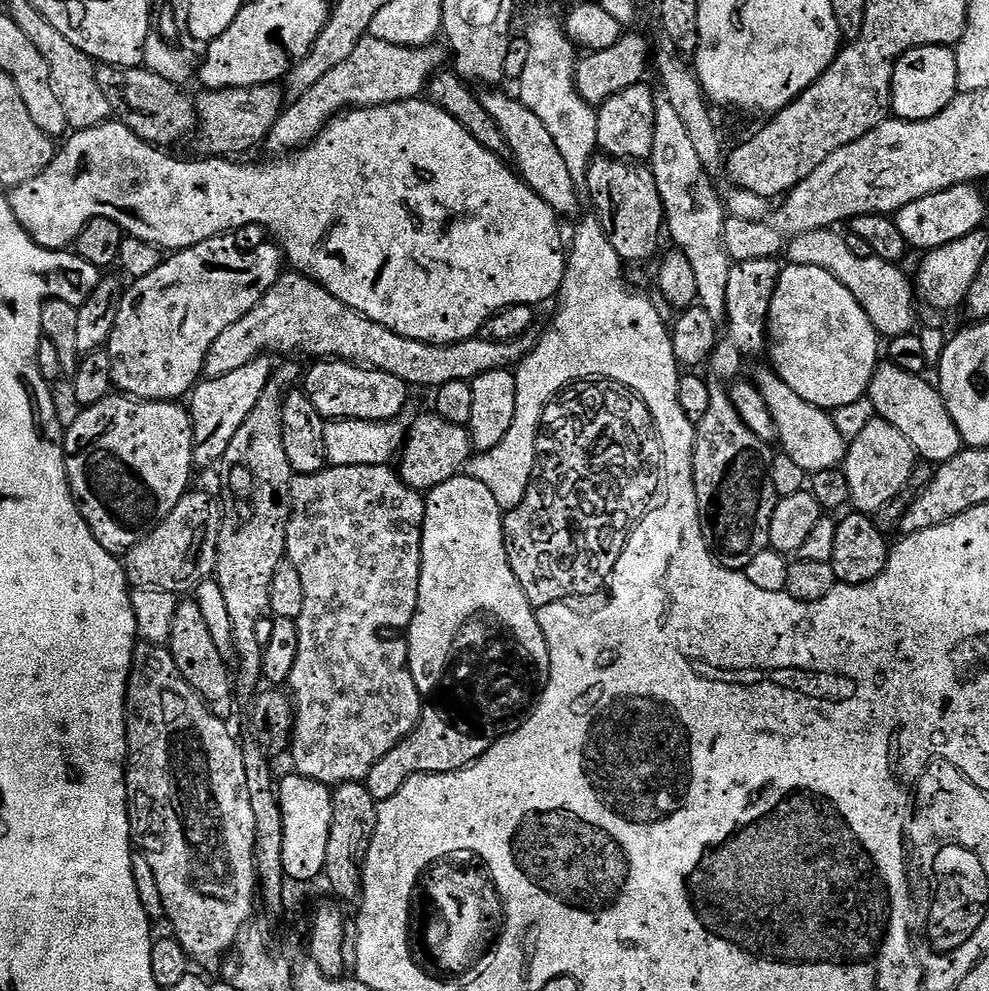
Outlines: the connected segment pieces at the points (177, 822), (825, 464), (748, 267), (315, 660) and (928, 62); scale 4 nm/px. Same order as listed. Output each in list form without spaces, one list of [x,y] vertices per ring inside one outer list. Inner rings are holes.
[[[147,642],[137,643],[135,652],[132,653],[132,670],[128,674],[128,698],[126,701],[126,727],[128,730],[128,759],[126,761],[126,779],[128,781],[128,817],[132,823],[132,843],[139,851],[143,852],[145,858],[150,862],[150,870],[154,870],[154,878],[158,881],[158,891],[162,894],[162,906],[167,923],[172,923],[174,931],[174,939],[184,947],[184,953],[188,955],[189,961],[193,965],[201,964],[204,968],[216,968],[224,960],[224,955],[228,951],[237,947],[238,941],[245,935],[246,929],[249,927],[248,919],[252,916],[256,904],[258,908],[258,877],[256,874],[256,827],[254,826],[254,810],[250,806],[250,794],[246,790],[246,766],[244,765],[244,749],[241,741],[236,741],[232,737],[232,732],[227,728],[225,721],[221,717],[216,716],[211,710],[204,705],[202,698],[183,678],[180,677],[178,666],[174,662],[172,653],[168,651],[164,644],[150,644]]]
[[[764,366],[754,377],[754,383],[766,400],[766,406],[770,406],[770,414],[774,414],[776,440],[783,455],[802,466],[805,474],[840,468],[843,465],[848,444],[842,434],[838,434],[838,426],[834,426],[831,415],[825,409],[806,402],[806,398],[798,398],[798,394],[794,394],[794,390],[790,390],[790,386],[786,386],[786,382],[782,382],[782,378],[771,367]]]
[[[754,258],[738,260],[730,270],[730,282],[726,286],[726,323],[722,335],[717,339],[716,349],[712,352],[710,369],[716,376],[741,375],[744,359],[755,352],[764,352],[768,335],[768,311],[774,298],[776,283],[782,271],[781,261],[776,258]]]
[[[388,464],[378,466],[325,466],[318,474],[293,475],[292,513],[288,519],[287,563],[302,574],[302,590],[306,598],[302,602],[302,614],[296,619],[298,630],[298,658],[294,658],[294,670],[286,681],[290,699],[294,705],[292,764],[295,775],[305,776],[329,786],[338,784],[359,784],[367,781],[370,770],[379,760],[386,758],[394,746],[401,744],[416,729],[422,711],[422,694],[414,686],[414,678],[408,665],[408,627],[418,606],[418,582],[422,562],[422,530],[424,529],[425,497],[411,488],[399,471]]]
[[[922,46],[903,52],[894,66],[892,75],[891,115],[897,120],[925,120],[942,114],[958,95],[958,62],[951,47]]]

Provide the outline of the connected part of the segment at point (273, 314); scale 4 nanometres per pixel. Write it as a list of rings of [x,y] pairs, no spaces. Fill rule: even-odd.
[[[292,270],[281,275],[270,290],[234,326],[230,326],[215,340],[214,346],[210,346],[210,354],[204,363],[204,376],[209,380],[222,378],[222,374],[231,374],[234,370],[242,370],[246,362],[254,362],[254,358],[265,354],[277,354],[281,352],[284,358],[292,358],[295,352],[301,352],[304,356],[316,356],[312,358],[335,358],[347,360],[349,364],[358,364],[365,368],[377,368],[379,372],[394,374],[394,378],[402,378],[402,382],[416,388],[429,388],[435,390],[446,386],[446,382],[473,381],[490,370],[511,369],[520,363],[532,348],[536,345],[537,337],[532,334],[517,336],[514,340],[489,340],[487,338],[473,338],[463,340],[457,344],[427,344],[418,342],[414,338],[402,338],[402,334],[394,334],[394,330],[386,330],[378,322],[358,314],[350,306],[346,306],[334,294],[326,291],[321,284],[307,276]]]

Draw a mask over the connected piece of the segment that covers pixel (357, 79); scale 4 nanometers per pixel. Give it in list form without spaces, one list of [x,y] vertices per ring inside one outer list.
[[[370,35],[358,42],[346,62],[324,75],[306,94],[295,97],[281,112],[270,130],[266,148],[272,154],[287,154],[303,148],[327,126],[333,116],[354,108],[373,108],[403,100],[417,99],[427,89],[429,80],[445,67],[445,49],[433,42],[427,47],[407,48],[379,41]]]

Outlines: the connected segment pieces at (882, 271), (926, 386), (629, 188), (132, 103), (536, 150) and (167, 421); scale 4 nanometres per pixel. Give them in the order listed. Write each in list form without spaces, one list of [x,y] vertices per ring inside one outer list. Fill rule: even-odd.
[[[820,229],[791,237],[785,245],[785,259],[791,264],[818,266],[819,269],[834,274],[834,278],[838,278],[850,290],[850,294],[865,310],[881,337],[892,339],[909,335],[913,331],[912,326],[916,318],[916,292],[911,277],[904,274],[903,267],[886,262],[885,259],[877,256],[861,258],[858,254],[851,253],[844,236],[835,232],[837,231],[833,229]]]
[[[881,362],[874,370],[866,398],[874,402],[874,410],[879,419],[890,422],[894,430],[906,434],[906,442],[914,446],[921,461],[939,466],[957,456],[965,447],[965,443],[958,434],[958,426],[954,426],[954,418],[950,418],[950,410],[946,410],[946,402],[939,387],[933,381],[931,384],[924,379],[928,378],[923,375],[915,376],[906,370],[898,370],[898,366],[890,362]]]
[[[597,154],[592,157],[588,167],[588,183],[586,185],[588,196],[592,199],[595,215],[600,217],[600,224],[606,230],[606,238],[610,238],[610,246],[618,250],[621,261],[625,265],[640,264],[648,260],[656,251],[659,253],[660,232],[665,231],[664,203],[658,194],[658,182],[654,182],[654,174],[651,167],[640,162],[617,160],[611,156]]]
[[[100,64],[96,69],[98,87],[106,94],[113,117],[127,131],[153,146],[176,144],[193,135],[196,127],[196,108],[193,97],[184,93],[179,84],[170,82],[146,67],[123,68],[113,64]]]
[[[488,90],[480,96],[482,106],[486,106],[486,114],[498,122],[498,130],[508,143],[508,150],[511,159],[516,159],[514,163],[515,171],[520,179],[524,180],[538,198],[542,198],[550,207],[554,209],[557,217],[572,216],[580,208],[580,196],[578,186],[574,178],[570,178],[570,170],[566,167],[566,161],[558,151],[558,146],[554,143],[554,138],[546,131],[546,126],[542,126],[542,121],[536,117],[532,111],[526,110],[526,106],[515,95],[507,96],[504,90]]]
[[[113,394],[102,398],[102,402],[94,402],[81,407],[80,413],[73,418],[72,425],[67,425],[64,434],[64,461],[68,471],[68,485],[72,487],[72,496],[75,498],[77,506],[80,507],[82,518],[90,526],[94,538],[110,553],[128,553],[143,536],[153,532],[167,518],[170,510],[174,510],[174,506],[178,506],[178,502],[190,490],[191,484],[188,483],[192,480],[192,472],[194,473],[192,463],[194,458],[194,430],[192,429],[191,411],[185,405],[183,408],[182,405],[183,403],[171,400],[137,400],[131,396]]]

